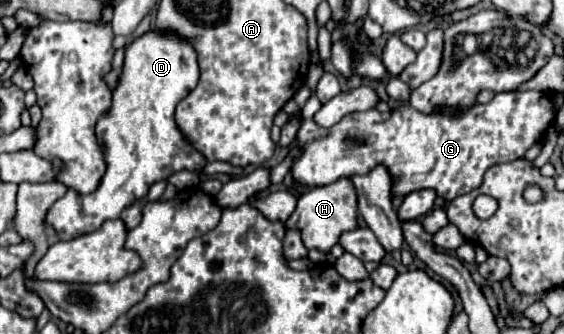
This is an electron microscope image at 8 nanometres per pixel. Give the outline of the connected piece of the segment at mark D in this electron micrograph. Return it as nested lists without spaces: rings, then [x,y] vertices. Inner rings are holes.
[[[157,30],[143,34],[139,40],[135,40],[127,48],[121,80],[119,80],[117,88],[113,90],[113,106],[111,106],[109,114],[99,118],[97,128],[95,128],[101,150],[105,154],[107,170],[105,170],[103,180],[99,182],[97,190],[93,190],[91,194],[85,196],[85,194],[75,192],[73,188],[69,188],[67,194],[51,206],[51,210],[47,212],[47,224],[51,224],[55,228],[59,240],[73,240],[75,236],[97,230],[105,220],[119,218],[119,214],[125,208],[129,208],[131,204],[135,204],[147,196],[151,184],[155,184],[159,180],[167,180],[173,172],[201,170],[199,166],[205,166],[207,160],[197,150],[193,150],[193,146],[179,132],[175,118],[173,118],[177,102],[191,92],[191,62],[197,62],[197,56],[193,54],[193,48],[187,42],[173,38],[173,34],[157,34]]]

